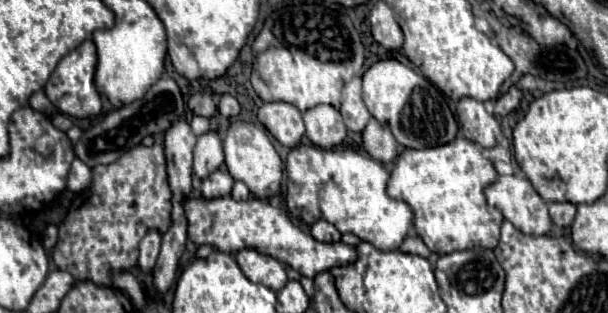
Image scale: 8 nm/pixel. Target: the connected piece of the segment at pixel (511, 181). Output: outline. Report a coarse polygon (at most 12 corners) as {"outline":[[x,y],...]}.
{"outline":[[499,176],[487,202],[523,234],[545,236],[547,202],[523,176]]}

